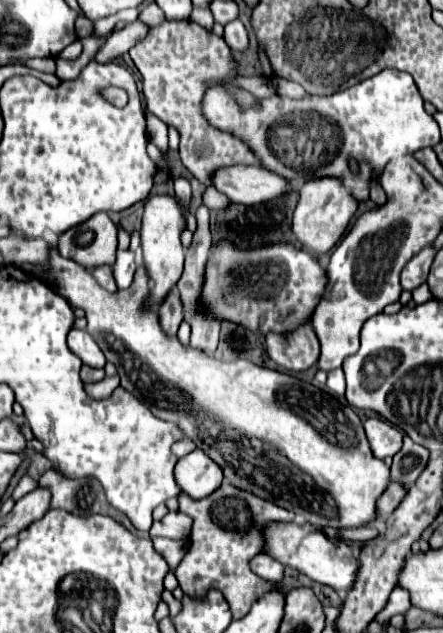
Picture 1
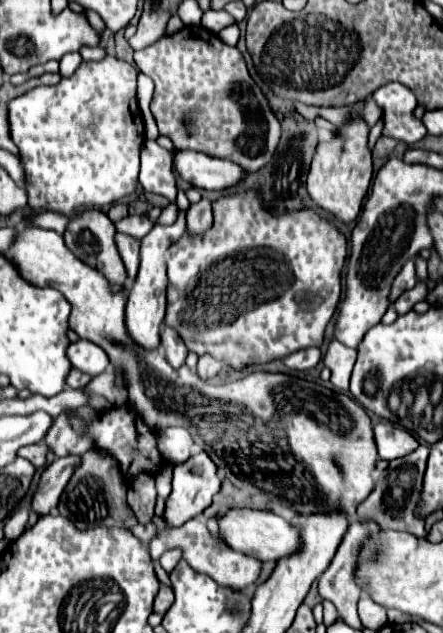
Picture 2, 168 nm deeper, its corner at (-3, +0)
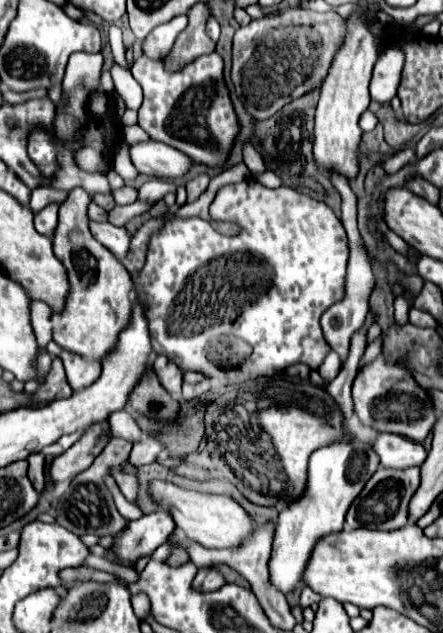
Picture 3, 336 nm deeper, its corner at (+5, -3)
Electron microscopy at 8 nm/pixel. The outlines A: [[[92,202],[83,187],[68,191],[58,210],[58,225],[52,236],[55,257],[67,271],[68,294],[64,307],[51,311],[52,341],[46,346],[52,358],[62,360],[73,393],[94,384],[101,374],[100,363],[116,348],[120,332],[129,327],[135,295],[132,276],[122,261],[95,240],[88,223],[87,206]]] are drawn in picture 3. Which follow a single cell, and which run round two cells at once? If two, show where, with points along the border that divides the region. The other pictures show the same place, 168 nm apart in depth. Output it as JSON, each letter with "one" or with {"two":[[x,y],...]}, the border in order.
{"A":{"two":[[51,341],[54,341],[63,350],[81,355],[84,358],[96,360],[99,363]]}}

